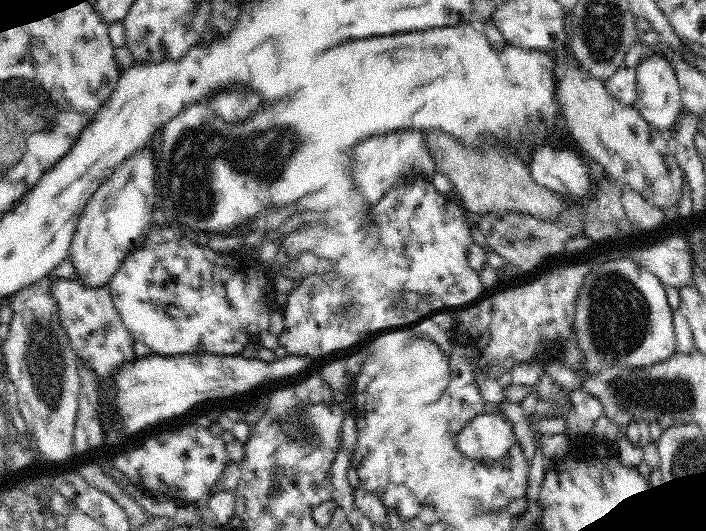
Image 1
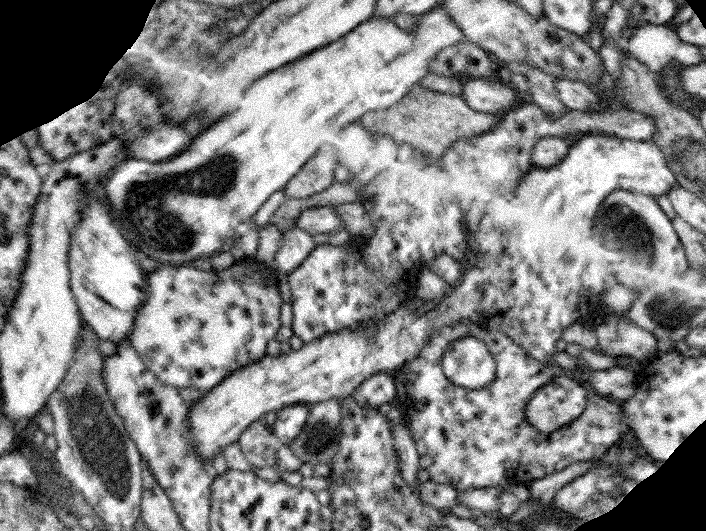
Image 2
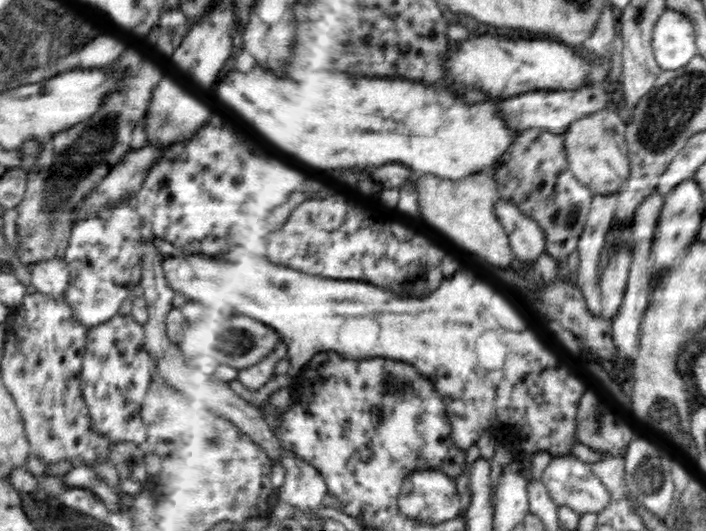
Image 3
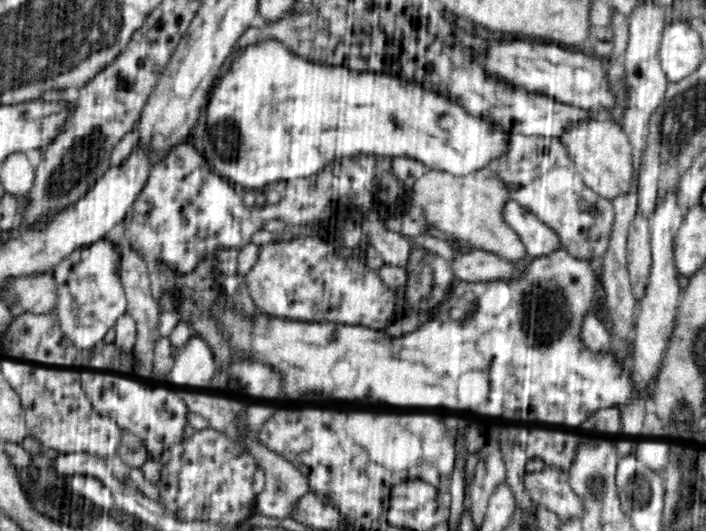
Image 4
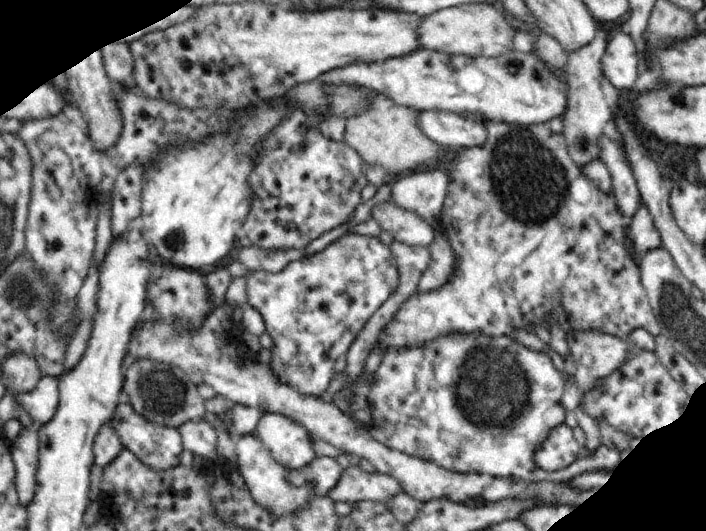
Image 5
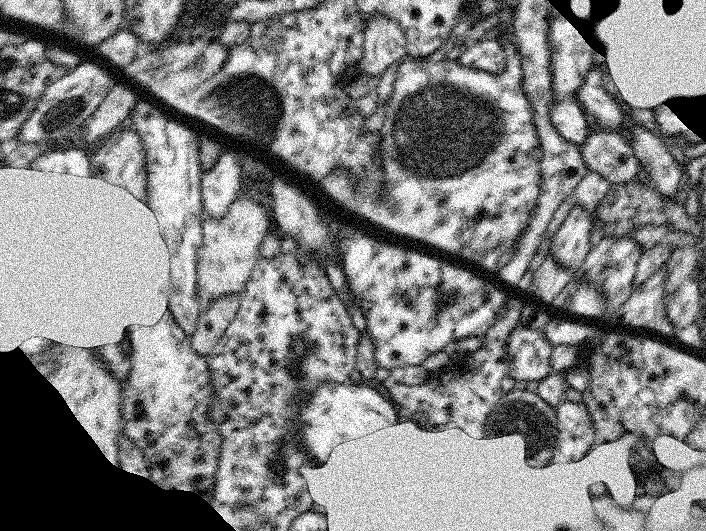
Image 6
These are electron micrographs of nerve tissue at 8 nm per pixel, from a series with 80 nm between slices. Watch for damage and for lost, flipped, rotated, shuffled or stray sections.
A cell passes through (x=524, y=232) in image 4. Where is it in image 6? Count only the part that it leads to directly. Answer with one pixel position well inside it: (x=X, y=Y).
(x=220, y=185)

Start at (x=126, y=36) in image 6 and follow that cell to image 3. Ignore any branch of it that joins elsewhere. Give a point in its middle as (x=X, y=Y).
(x=680, y=221)

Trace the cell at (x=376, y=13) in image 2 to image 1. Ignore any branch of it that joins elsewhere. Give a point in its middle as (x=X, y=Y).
(x=538, y=20)

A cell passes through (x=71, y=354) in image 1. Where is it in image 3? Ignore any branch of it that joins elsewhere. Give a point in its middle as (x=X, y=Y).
(x=73, y=161)

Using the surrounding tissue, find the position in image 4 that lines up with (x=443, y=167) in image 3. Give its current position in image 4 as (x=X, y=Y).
(x=455, y=166)

